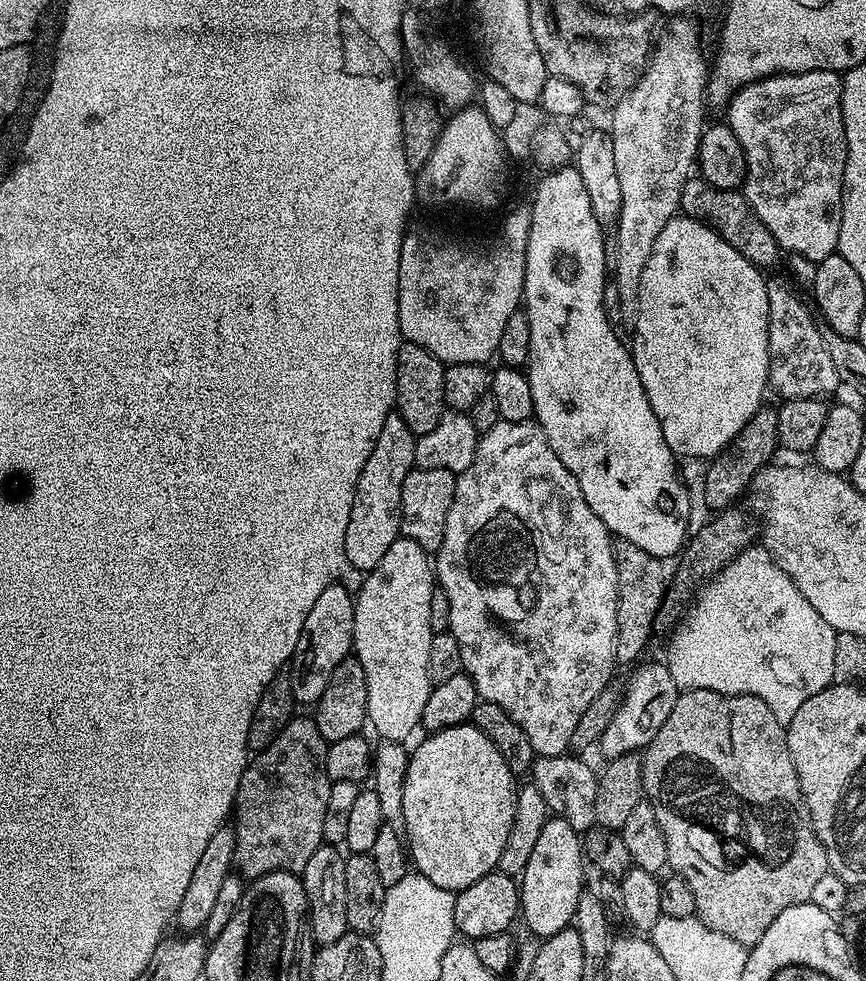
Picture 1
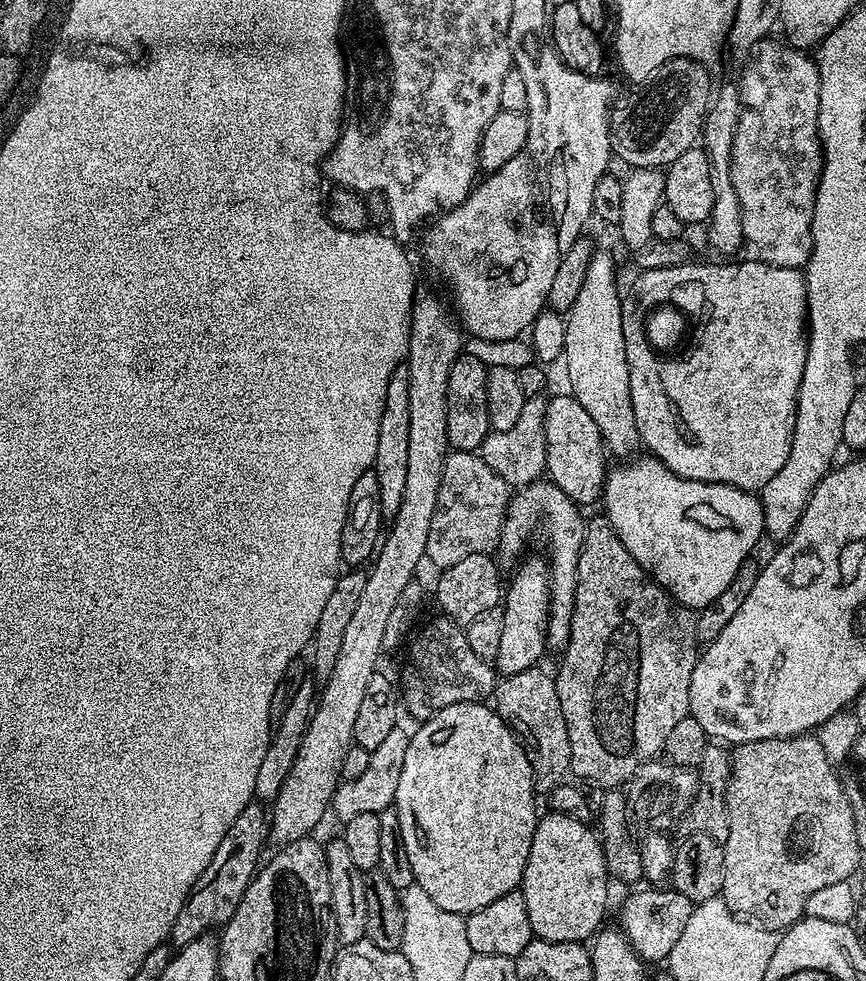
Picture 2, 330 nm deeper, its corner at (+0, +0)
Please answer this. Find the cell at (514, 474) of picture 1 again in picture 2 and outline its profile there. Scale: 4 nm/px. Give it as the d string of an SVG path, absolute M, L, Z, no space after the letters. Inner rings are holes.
M539 478L521 487L508 501L508 513L504 516L504 525L502 526L502 534L498 545L499 551L504 551L508 556L519 557L520 551L524 548L524 543L539 530L544 535L544 540L548 543L547 563L550 565L550 591L552 600L548 604L548 648L554 650L563 649L570 638L570 630L572 629L572 611L576 605L576 575L578 574L578 558L580 550L584 546L584 529L586 527L585 517L580 517L581 509L570 498L566 498L566 494L562 494L562 490L558 490L558 486L554 486L552 481L547 478Z

